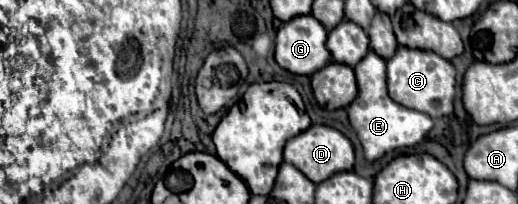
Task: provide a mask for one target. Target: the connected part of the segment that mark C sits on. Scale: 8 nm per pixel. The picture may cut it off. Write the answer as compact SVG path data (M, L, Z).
M398 47L394 57L388 59L388 93L396 103L408 109L422 111L432 119L444 117L454 109L454 91L456 71L452 63L432 51Z

